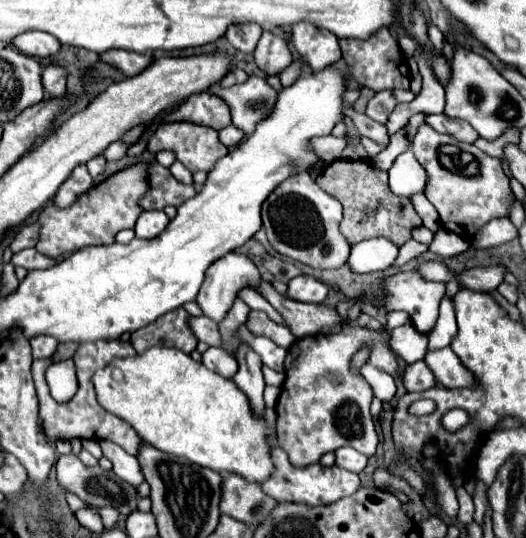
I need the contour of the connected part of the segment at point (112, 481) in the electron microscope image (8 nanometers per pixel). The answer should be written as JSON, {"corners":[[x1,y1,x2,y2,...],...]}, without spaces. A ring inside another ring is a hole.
{"corners":[[60,455,58,457,58,461,56,461,56,479,58,479,58,485,64,491,74,493,76,497,80,497,82,501,86,501,94,507,110,505,110,507,118,509,122,515,130,515,138,507,138,495,136,495,136,489,130,483,126,483,124,479,114,475,114,471,104,471,100,465,86,467,76,455]]}

